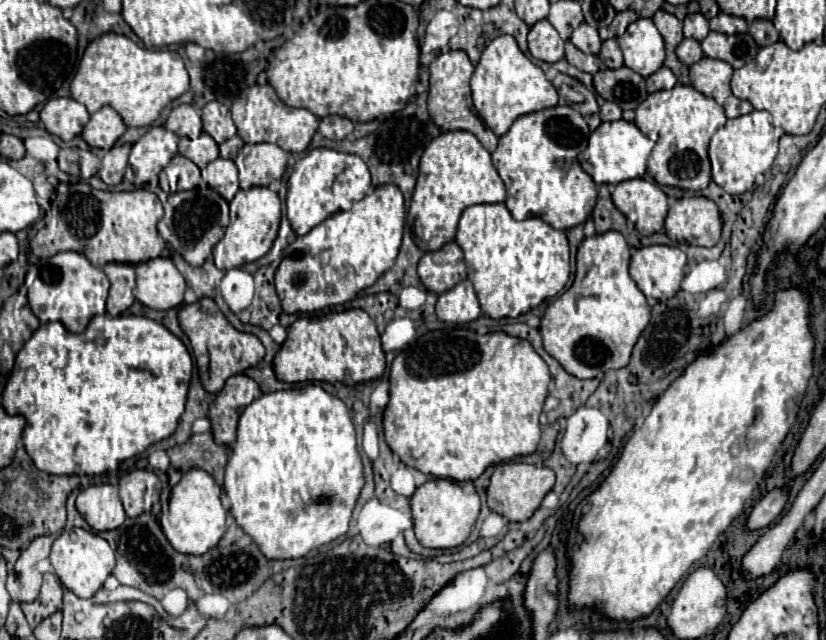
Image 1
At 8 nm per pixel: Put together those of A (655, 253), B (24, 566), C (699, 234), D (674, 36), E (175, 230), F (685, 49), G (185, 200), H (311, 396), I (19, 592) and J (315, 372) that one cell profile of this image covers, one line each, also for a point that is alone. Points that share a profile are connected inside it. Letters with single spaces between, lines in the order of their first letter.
A
B I
C
D
E G
F
H
J

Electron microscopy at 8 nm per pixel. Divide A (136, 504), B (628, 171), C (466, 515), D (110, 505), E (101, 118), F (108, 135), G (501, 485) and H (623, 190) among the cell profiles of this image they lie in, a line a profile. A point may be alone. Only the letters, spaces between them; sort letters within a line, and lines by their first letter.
A
B
C
D
E F
G
H

